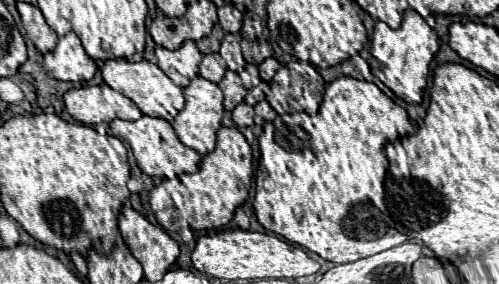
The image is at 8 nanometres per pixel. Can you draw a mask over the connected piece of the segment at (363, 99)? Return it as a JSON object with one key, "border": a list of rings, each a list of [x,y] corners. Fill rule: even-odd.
{"border":[[[351,76],[335,78],[327,84],[317,114],[284,114],[278,115],[273,122],[265,122],[259,136],[261,160],[255,176],[257,192],[253,201],[259,224],[333,264],[355,262],[403,244],[407,236],[395,230],[385,206],[383,180],[389,162],[383,154],[383,144],[414,132],[407,111],[387,98],[375,84]],[[297,134],[305,134],[307,139],[301,140]]]}

